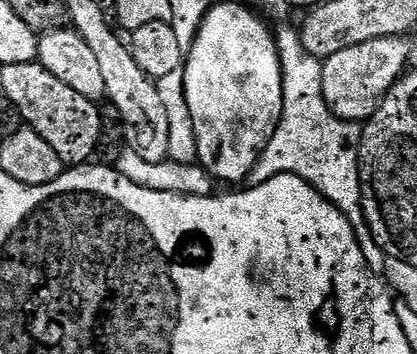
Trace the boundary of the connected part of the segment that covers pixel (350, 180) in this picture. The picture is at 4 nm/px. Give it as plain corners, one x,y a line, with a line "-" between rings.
296,27
276,29
277,53
281,55
283,80
283,110
275,134
269,140
268,151
273,152
272,175
286,172
303,178
340,210
355,230
355,238
365,255
371,271
384,273
385,252
375,242
367,226
361,205
361,179
359,178
359,146
362,125
352,120
341,120
329,109
323,98
321,85
322,61
303,50
301,33

